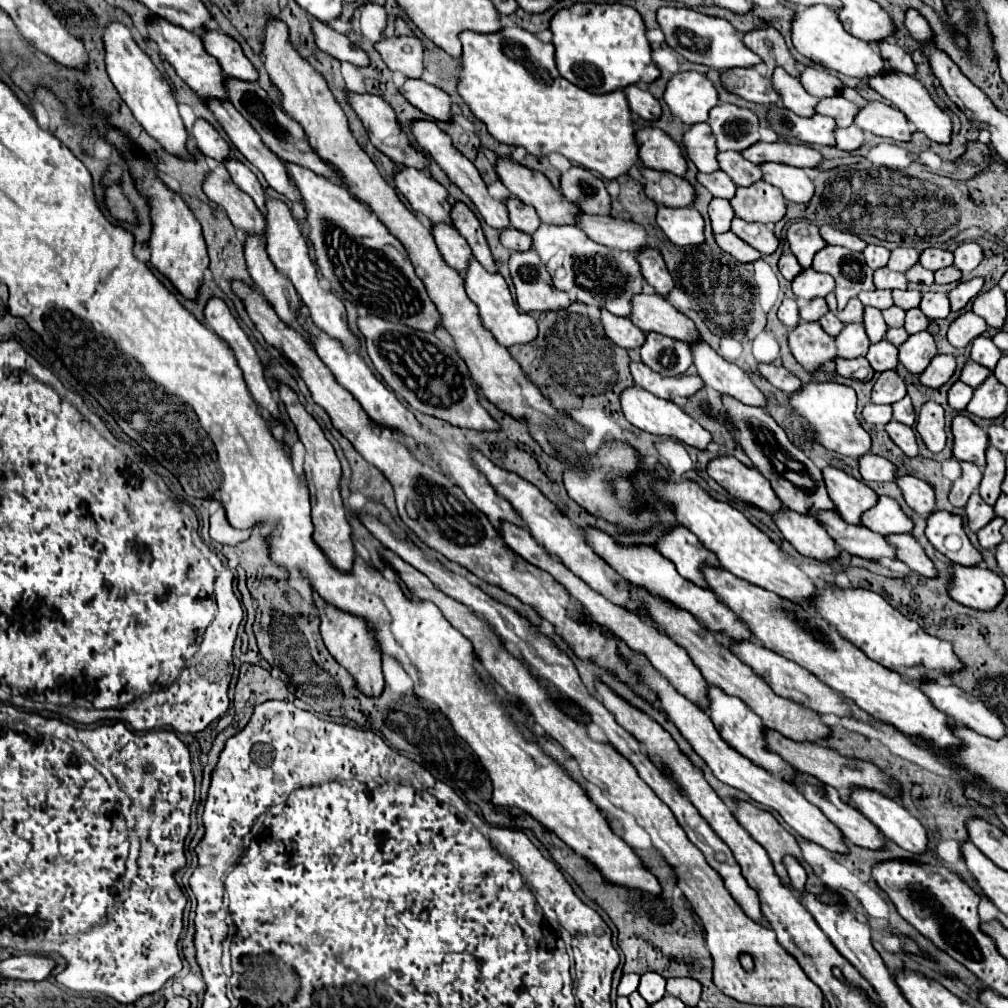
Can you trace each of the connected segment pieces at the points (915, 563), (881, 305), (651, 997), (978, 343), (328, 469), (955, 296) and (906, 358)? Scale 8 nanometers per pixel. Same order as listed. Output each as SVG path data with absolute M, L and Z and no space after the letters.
M890 534L886 536L886 542L896 550L898 560L908 564L914 572L922 576L936 576L932 560L924 554L922 546L910 534Z
M872 290L872 292L860 292L858 294L860 302L864 306L874 306L878 310L884 310L884 308L890 308L894 302L892 302L892 296L888 290Z
M644 972L640 976L638 992L648 1004L658 1002L666 994L666 978L660 974L654 974L654 972Z
M978 336L974 342L972 342L972 350L970 350L970 358L982 366L986 366L988 370L994 370L996 362L1000 360L1002 352L996 348L996 344L990 340L990 338L984 338L984 336Z
M278 384L278 394L280 394L280 400L284 402L284 408L286 408L292 424L296 426L300 442L306 446L304 474L306 474L306 480L310 486L310 506L312 506L312 524L314 524L312 538L326 552L328 560L334 566L338 566L338 570L348 572L352 568L352 562L354 562L354 546L350 540L352 530L350 530L346 510L342 504L342 496L340 496L340 478L342 478L340 462L336 458L332 444L326 440L322 428L318 426L318 422L300 404L298 394L286 384Z
M972 278L968 282L958 282L958 286L948 292L948 300L950 300L952 312L962 310L972 298L976 298L980 288L982 288L982 284L984 284L984 278Z
M926 330L908 336L908 342L898 346L898 360L912 374L920 374L934 356L936 344L932 334L928 334Z

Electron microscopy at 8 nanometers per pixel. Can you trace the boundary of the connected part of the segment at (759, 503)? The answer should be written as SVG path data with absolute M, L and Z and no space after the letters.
M726 454L712 458L706 466L706 472L738 500L744 500L768 514L774 514L782 508L782 502L776 498L770 482L756 468L744 466L734 456Z

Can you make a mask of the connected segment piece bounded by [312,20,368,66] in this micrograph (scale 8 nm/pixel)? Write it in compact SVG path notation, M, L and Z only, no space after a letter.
M314 20L312 22L312 32L316 38L316 46L324 52L328 52L330 56L338 58L338 60L346 60L354 66L368 66L368 56L364 50L360 50L358 46L354 46L344 34L336 32L334 28L330 28L328 24Z

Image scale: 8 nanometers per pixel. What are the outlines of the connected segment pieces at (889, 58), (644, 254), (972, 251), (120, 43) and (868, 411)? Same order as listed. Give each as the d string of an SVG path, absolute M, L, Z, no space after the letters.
M886 40L876 42L876 46L878 46L884 62L886 62L892 70L904 72L904 74L910 74L910 76L916 72L910 54L904 52L900 46L896 46L896 44L892 44L892 42L886 42Z
M642 248L640 252L636 252L636 260L640 264L640 270L642 270L642 276L646 278L646 282L662 296L666 296L670 292L670 288L674 286L668 270L666 270L666 264L664 264L664 258L660 254L660 250L656 248Z
M964 242L954 250L954 266L964 274L972 272L980 264L980 260L982 260L982 248L974 242Z
M112 24L104 32L104 48L106 48L106 72L120 92L122 100L132 110L134 118L142 124L142 128L168 152L182 160L194 160L194 154L186 148L188 142L188 130L178 114L178 102L174 98L174 92L166 78L160 74L160 70L152 64L146 52L138 48L134 42L130 30L122 24Z
M866 404L862 410L862 418L872 426L884 426L892 420L892 408L878 406L878 404Z

